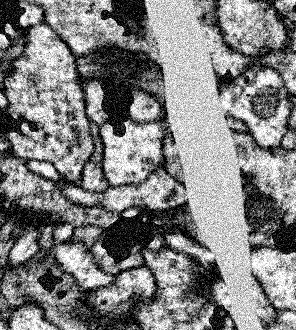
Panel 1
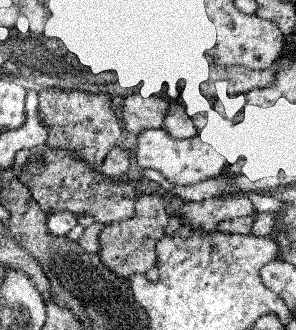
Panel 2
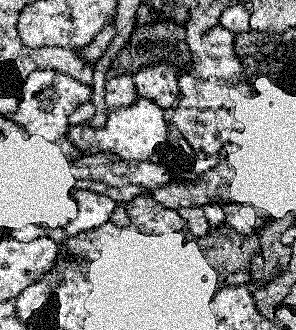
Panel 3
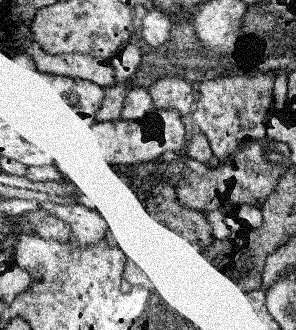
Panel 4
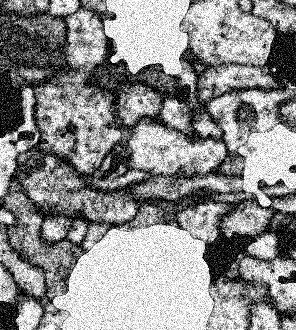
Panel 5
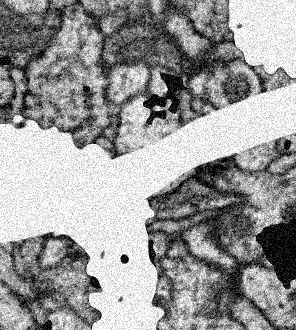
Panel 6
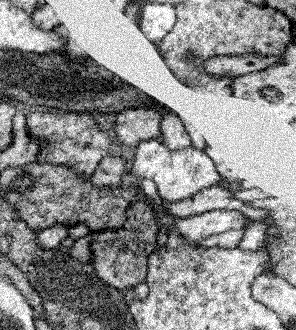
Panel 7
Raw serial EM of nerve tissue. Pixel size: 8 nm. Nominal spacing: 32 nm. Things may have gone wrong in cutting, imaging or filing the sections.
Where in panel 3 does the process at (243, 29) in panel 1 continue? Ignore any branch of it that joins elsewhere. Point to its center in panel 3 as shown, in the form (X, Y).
(70, 18)

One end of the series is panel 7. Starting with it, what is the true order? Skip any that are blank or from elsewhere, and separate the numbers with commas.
7, 2, 4, 5, 3, 6, 1

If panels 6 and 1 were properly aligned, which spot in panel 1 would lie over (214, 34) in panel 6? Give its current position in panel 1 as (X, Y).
(245, 50)

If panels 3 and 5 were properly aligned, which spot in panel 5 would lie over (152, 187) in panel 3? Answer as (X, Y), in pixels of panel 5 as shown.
(140, 202)

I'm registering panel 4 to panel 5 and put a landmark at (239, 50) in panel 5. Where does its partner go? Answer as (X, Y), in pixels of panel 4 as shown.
(70, 39)

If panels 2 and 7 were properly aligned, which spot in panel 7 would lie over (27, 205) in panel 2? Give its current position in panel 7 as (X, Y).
(14, 223)

